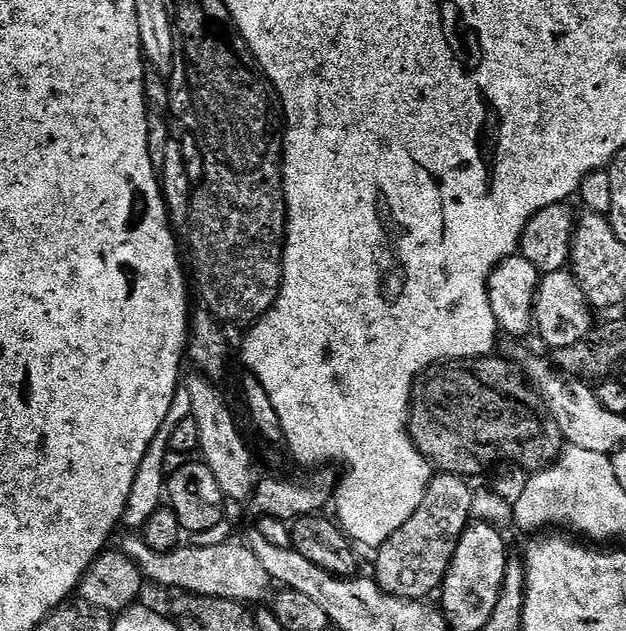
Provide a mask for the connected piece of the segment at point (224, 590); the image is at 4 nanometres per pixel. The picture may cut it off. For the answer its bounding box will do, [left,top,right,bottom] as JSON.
[119,534,271,606]

